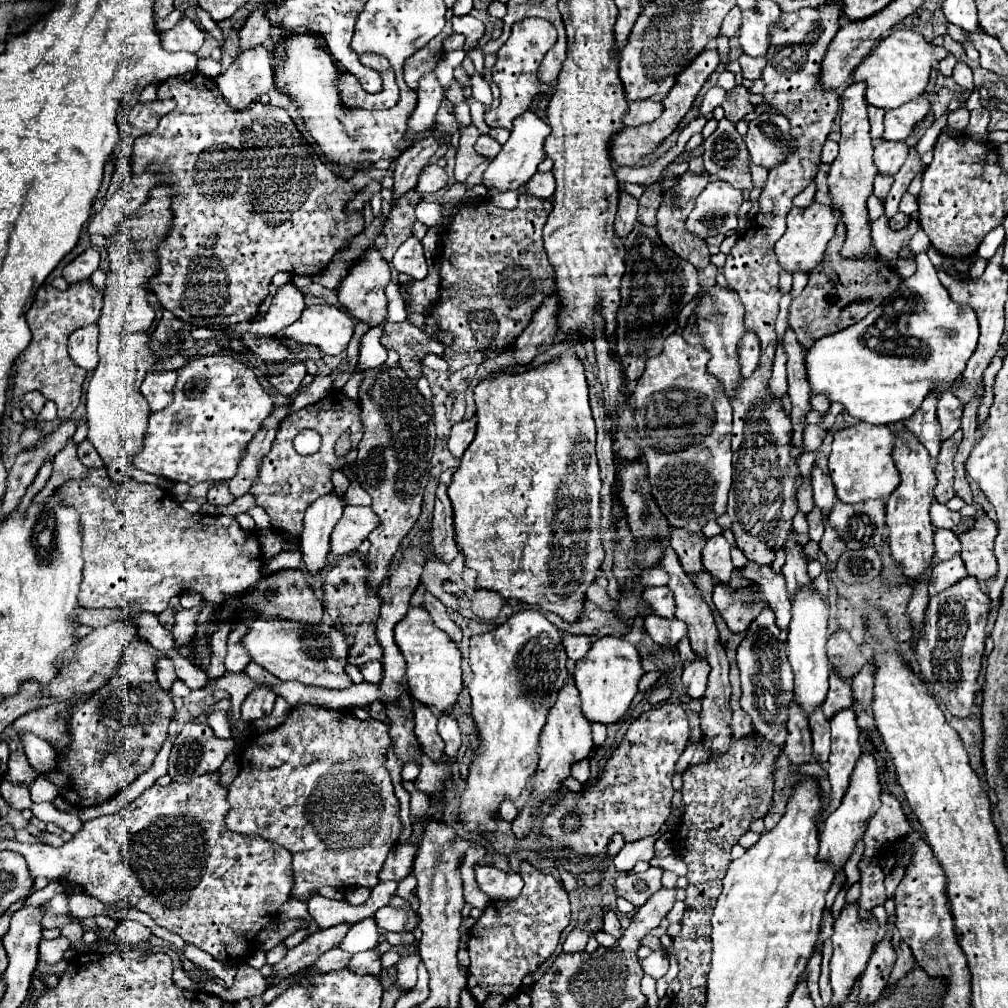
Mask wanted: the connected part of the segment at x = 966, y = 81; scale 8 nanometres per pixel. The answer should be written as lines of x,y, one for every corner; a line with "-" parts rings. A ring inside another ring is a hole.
956,62
954,66
954,72
952,72
952,78
966,90
972,90
974,88
974,80
972,80
972,70
966,62

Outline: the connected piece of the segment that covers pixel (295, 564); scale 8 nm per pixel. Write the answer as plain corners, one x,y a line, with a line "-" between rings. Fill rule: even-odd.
288,550
288,552
280,552
276,558
270,560
270,564
264,566
264,574
276,572
280,568
300,568
300,552
298,550

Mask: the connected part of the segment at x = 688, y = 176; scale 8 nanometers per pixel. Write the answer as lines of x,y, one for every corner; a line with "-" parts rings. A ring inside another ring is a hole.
684,172
682,176
678,176
678,186
672,186
670,190
666,190
662,194
662,204
658,208
658,222
656,222
656,228
658,228
658,234
662,238
662,242
674,250
682,260
688,260
698,272
702,272
708,264
710,264
710,252
708,252
708,246
702,238
690,234
686,230
686,218
688,214
692,212
694,208
694,200
696,196
704,190
704,186
710,182
710,174
704,172
704,174
696,174
696,172
-
678,188
678,190
676,190

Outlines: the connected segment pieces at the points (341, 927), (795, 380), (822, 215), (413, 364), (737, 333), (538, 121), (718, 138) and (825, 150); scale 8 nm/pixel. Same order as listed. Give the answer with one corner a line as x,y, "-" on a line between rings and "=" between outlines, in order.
338,924
338,926
326,928
326,930
318,930
318,932
310,934
298,946
290,948
288,954
284,956
284,960
272,966
274,968
274,976
276,976
274,984
278,984
282,978
298,972
302,966
312,964
322,952
334,948
344,938
348,928
350,928
350,924
=
786,330
780,346
784,348
788,356
788,396
792,402
792,426
794,426
794,436
792,444
800,446
802,444
802,430
806,426
804,416
810,410
810,386
806,380
806,368
804,368
804,348
800,342
794,338
792,330
=
814,200
808,208
798,208
792,206
790,214
786,216
786,232
782,234
782,238
776,242
774,252
778,256
778,262
784,270
794,272
794,270
802,270
802,272
810,272
824,254
824,248
828,244
828,240
834,236
834,228
836,228
836,216
832,206
820,204
818,200
=
388,322
384,326
384,338
382,338
382,346
392,348
400,354
400,364
406,370
406,374
416,380
422,372
420,372
420,360
426,354
438,354
442,356
444,346
442,342
432,340
430,336
426,336
420,328
416,328
410,322
400,322
400,324
392,324
=
714,284
710,290
704,290
696,296
696,324
700,326
700,334
704,336
702,344
710,350
712,358
708,362
708,372
714,374
728,396
732,396
734,388
740,382
740,370
738,370
738,354
736,354
736,344
740,336
744,334
744,306
738,300
736,290
722,290
722,286
=
542,96
534,98
532,110
524,112
520,118
514,120
514,128
512,128
512,134
510,134
508,142
502,146
500,154
490,162
490,166
484,172
484,180
482,180
484,186
498,188
498,190
516,190
518,186
526,184
536,174
538,164
546,158
546,154
544,154
544,142
546,142
546,138
550,134
550,126
542,118
538,118
538,114
534,110
538,106
540,98
=
722,118
718,122
718,128
706,138
704,168
714,178
730,182
734,188
754,188
750,178
750,154
734,122
=
826,140
822,146
822,162
828,162
828,164
834,162
836,154
838,154
838,144
834,140

